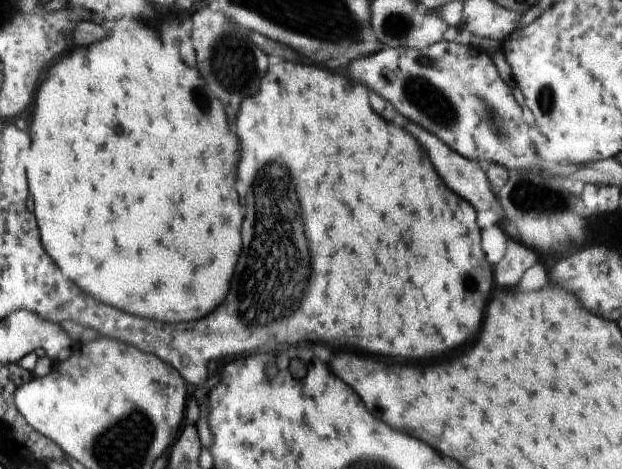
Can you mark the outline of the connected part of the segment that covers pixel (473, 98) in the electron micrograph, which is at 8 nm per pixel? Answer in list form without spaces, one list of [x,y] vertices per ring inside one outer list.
[[[444,39],[425,49],[384,46],[371,57],[353,60],[350,72],[358,82],[366,84],[372,92],[388,100],[410,122],[416,122],[434,136],[442,138],[446,146],[468,160],[487,160],[508,170],[532,172],[532,168],[536,168],[540,162],[528,136],[530,128],[523,118],[522,107],[516,103],[512,88],[500,78],[490,55],[482,48],[451,43]]]

